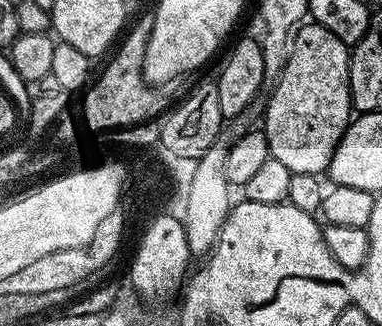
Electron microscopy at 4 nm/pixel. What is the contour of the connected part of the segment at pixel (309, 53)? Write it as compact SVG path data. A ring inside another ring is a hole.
M313 23L303 24L293 34L286 65L273 85L264 124L270 156L280 159L291 173L325 174L352 120L350 49L332 31Z

